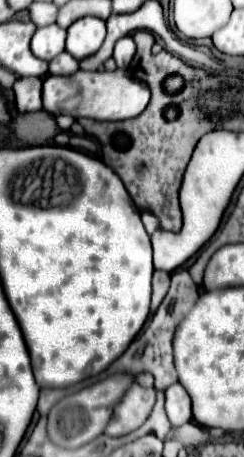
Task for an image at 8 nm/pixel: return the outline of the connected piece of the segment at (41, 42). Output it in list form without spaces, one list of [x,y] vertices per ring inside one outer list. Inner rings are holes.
[[[57,23],[41,27],[35,31],[31,39],[31,51],[35,57],[49,61],[57,57],[61,51],[65,51],[65,29],[57,27]]]

